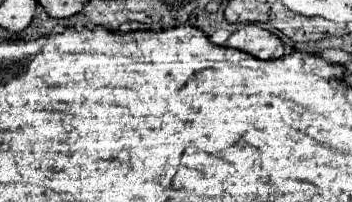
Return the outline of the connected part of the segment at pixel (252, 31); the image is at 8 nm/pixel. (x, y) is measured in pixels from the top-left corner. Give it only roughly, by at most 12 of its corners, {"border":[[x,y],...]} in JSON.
{"border":[[259,25],[239,27],[225,43],[257,59],[283,57],[277,35]]}

